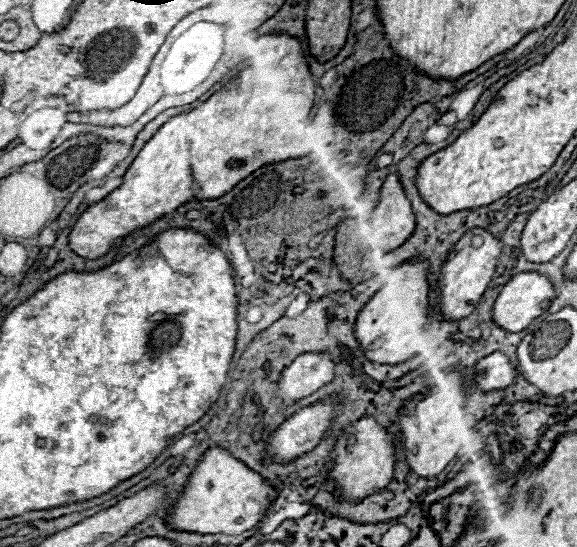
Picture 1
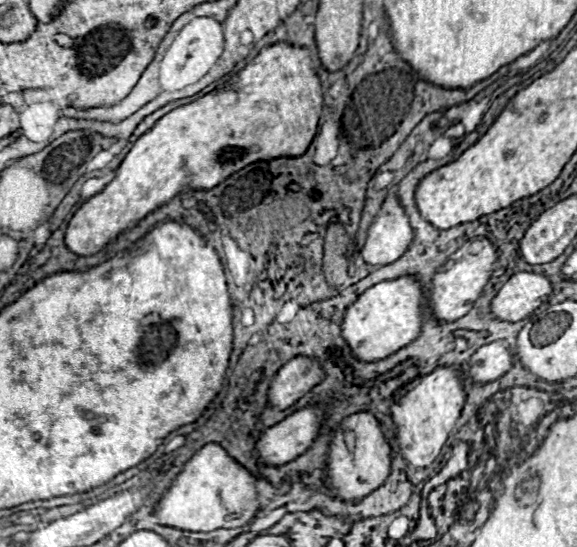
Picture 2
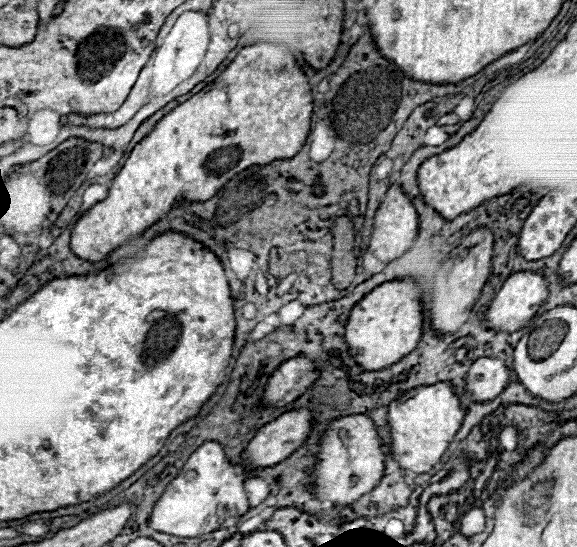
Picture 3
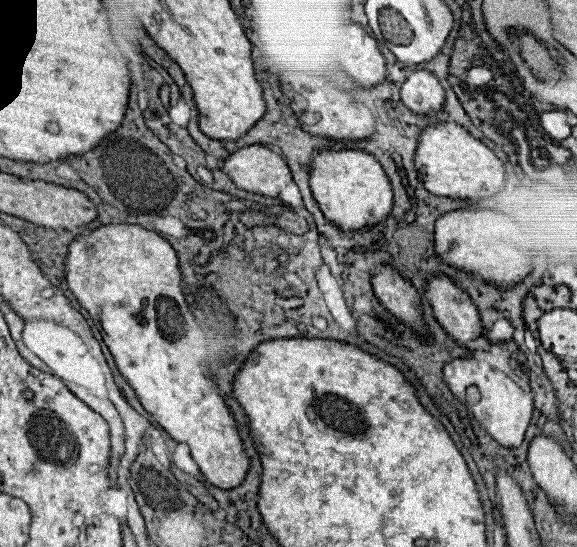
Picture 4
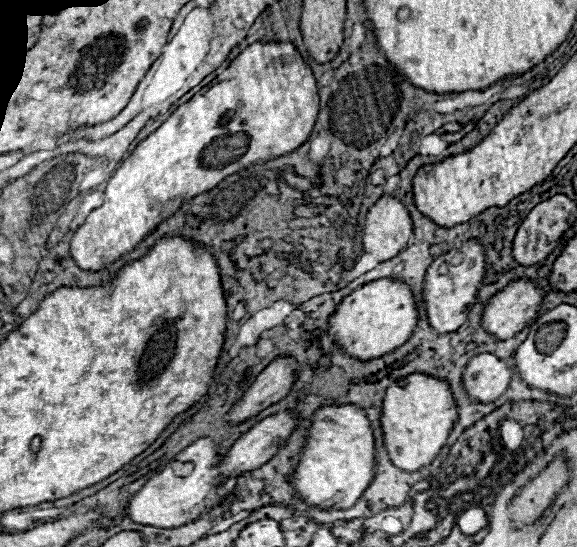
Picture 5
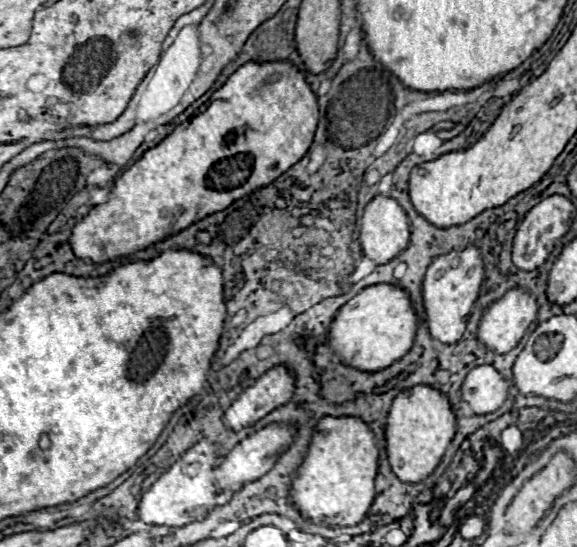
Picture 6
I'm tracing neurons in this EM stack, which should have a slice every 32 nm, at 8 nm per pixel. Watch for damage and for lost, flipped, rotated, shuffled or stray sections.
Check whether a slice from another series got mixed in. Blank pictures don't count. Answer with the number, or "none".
none

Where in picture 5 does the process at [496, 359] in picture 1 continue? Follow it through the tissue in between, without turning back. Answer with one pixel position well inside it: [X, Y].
[487, 376]

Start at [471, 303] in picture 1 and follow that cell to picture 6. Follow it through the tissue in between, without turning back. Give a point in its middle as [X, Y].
[453, 282]

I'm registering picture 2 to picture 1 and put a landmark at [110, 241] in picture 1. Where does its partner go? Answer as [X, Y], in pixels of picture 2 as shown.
[105, 234]

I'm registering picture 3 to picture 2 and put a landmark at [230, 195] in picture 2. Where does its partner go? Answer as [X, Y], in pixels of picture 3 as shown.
[227, 202]

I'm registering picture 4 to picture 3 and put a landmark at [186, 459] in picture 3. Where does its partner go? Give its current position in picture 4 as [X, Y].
[456, 397]

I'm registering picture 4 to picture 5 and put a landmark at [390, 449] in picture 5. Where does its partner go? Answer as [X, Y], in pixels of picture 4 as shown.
[482, 196]

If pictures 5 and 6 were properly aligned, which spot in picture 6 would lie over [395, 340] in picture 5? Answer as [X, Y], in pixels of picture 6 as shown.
[401, 349]

